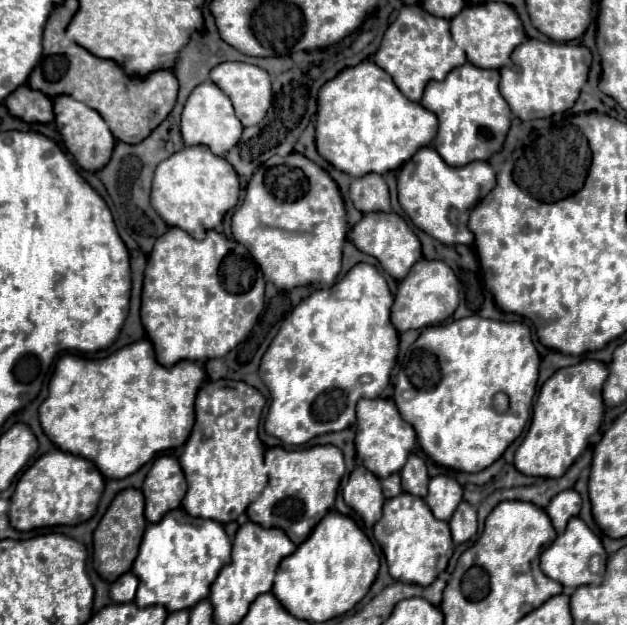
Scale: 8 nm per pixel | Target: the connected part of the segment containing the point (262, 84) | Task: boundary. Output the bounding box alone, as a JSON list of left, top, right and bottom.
[211,62,273,126]

